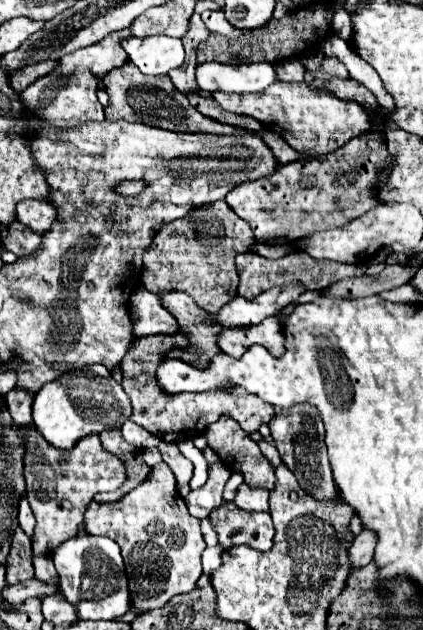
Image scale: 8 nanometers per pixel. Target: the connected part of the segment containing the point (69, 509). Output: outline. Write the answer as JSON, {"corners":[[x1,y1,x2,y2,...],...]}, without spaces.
{"corners":[[33,426,19,428,19,432,23,434,23,448,25,448,23,476,25,476,25,484,27,484,27,498,29,498,31,510,37,520,37,526,35,526,35,532,31,538,33,556,51,554,61,542,65,542,77,534,77,528,83,522,83,512,97,492,119,490,125,484,127,470,123,468,123,460,119,460,117,456,111,456,111,452,107,452,103,448,99,434,85,436,85,440,79,440,79,444,75,444,75,448,63,452,61,448,51,448,51,444,47,444,47,440,43,440,43,436,39,436,39,432]]}

